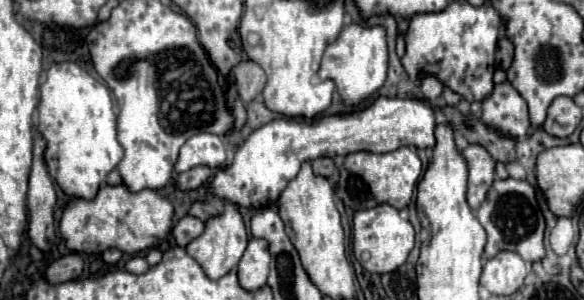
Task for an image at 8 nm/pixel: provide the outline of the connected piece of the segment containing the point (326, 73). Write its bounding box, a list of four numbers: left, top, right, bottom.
[319,22,387,104]

